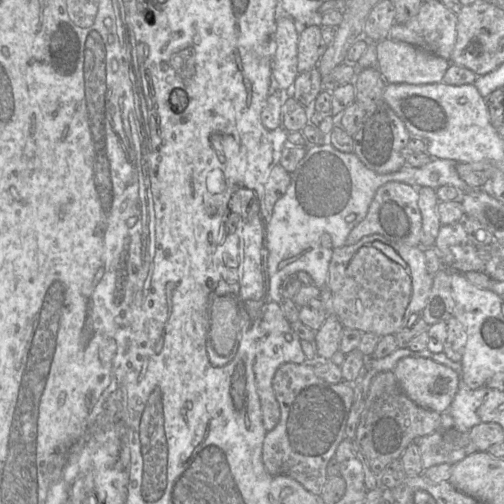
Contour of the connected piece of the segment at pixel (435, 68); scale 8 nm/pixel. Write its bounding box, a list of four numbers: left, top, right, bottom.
[376,38,451,84]

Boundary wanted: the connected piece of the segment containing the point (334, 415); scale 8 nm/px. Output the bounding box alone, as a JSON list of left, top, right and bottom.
[264,362,354,496]

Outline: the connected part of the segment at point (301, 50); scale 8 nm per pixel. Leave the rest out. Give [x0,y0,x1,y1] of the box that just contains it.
[297,25,327,74]

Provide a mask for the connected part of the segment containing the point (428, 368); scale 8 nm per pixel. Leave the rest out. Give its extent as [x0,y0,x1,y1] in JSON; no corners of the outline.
[393,357,460,413]

